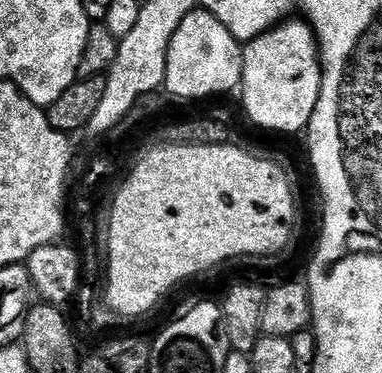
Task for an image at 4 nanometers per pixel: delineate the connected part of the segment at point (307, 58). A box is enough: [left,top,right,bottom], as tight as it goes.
[241,20,322,134]

